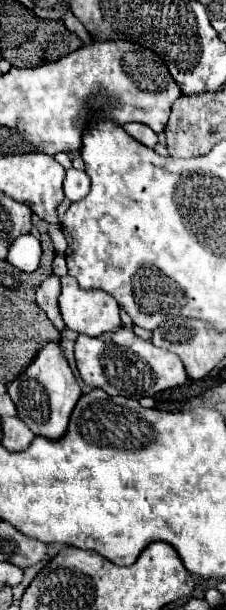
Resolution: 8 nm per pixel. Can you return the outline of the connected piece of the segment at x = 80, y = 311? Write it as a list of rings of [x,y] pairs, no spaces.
[[[73,276],[61,278],[59,308],[69,330],[101,336],[121,326],[119,304],[103,290],[85,290]]]

